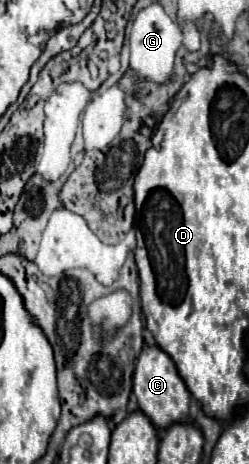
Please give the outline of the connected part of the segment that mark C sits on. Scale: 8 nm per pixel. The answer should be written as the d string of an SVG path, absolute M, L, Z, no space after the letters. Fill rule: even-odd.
M144 346L142 354L138 356L136 370L134 370L134 394L138 398L138 408L144 412L154 428L164 428L168 422L188 422L188 408L190 408L190 392L184 386L184 380L178 376L174 362L166 352L160 348Z

